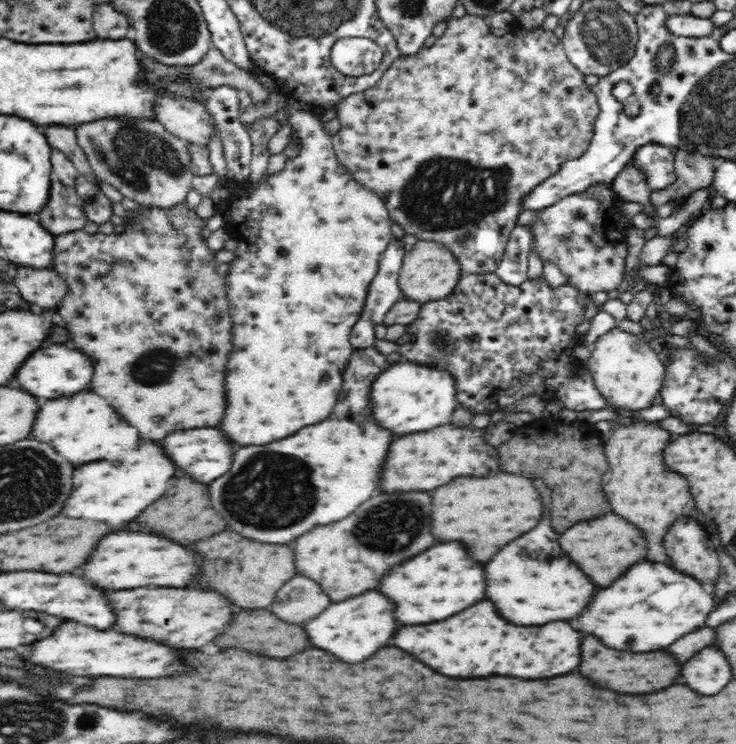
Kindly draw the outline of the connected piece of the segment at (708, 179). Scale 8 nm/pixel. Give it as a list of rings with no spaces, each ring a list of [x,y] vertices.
[[[685,149],[675,156],[675,182],[670,187],[651,194],[650,204],[660,206],[668,202],[684,200],[702,188],[709,188],[713,179],[713,166],[718,163],[714,158],[703,158],[690,154]]]

